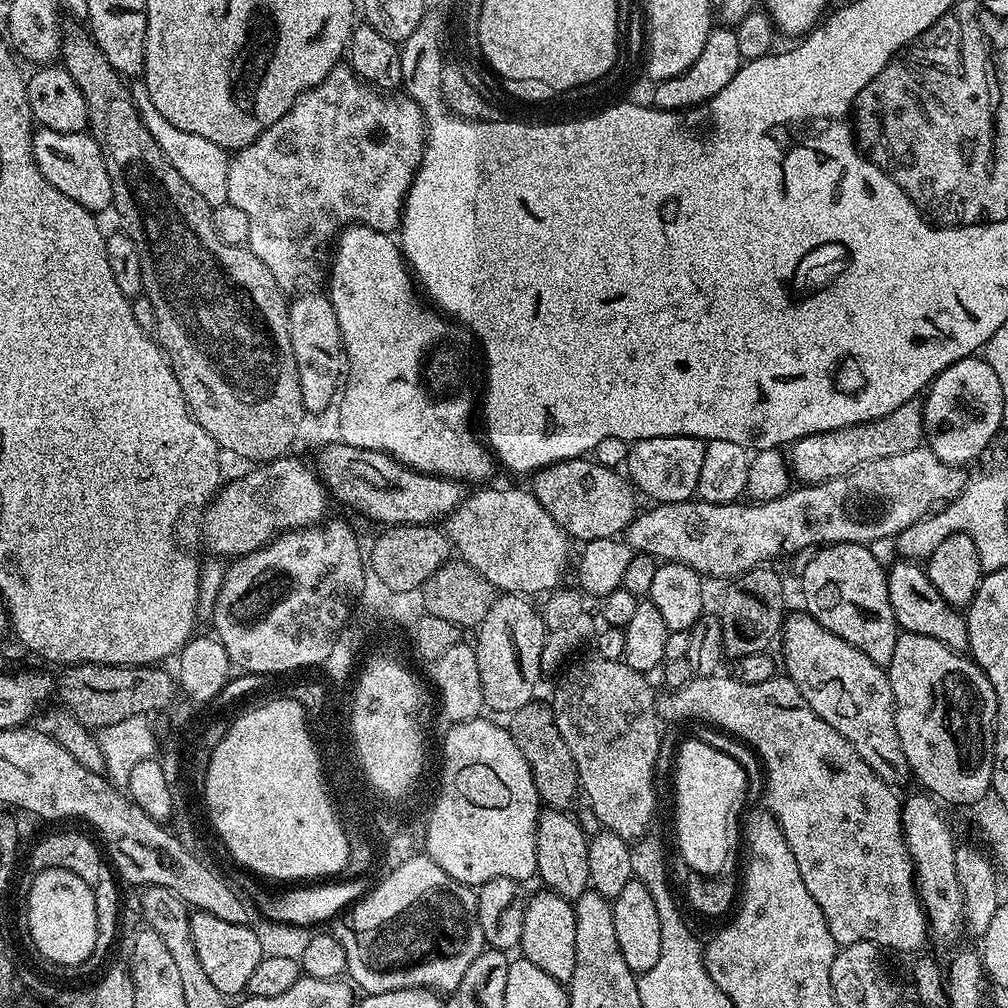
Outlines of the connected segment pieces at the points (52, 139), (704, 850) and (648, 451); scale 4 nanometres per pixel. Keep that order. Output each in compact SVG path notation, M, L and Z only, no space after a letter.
M37 127L32 133L32 153L38 170L42 170L42 178L46 178L50 186L62 190L66 198L74 198L78 206L100 214L104 207L107 209L111 205L110 174L106 174L106 162L98 142L87 131L59 132Z
M688 740L680 748L680 753L676 756L676 844L680 847L680 856L689 864L691 871L698 875L718 876L725 871L724 868L732 860L732 855L736 852L736 840L742 836L742 816L740 811L744 808L744 795L748 792L748 776L744 773L744 768L732 756L727 756L720 748L715 748L712 744L707 744L704 740Z
M663 436L642 438L628 450L626 476L641 493L645 492L656 504L682 503L696 496L702 458L706 458L705 441L697 436Z

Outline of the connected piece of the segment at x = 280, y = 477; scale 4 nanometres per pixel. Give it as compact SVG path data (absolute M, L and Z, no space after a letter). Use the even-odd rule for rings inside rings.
M293 458L269 460L223 485L203 509L204 544L216 558L239 558L275 540L282 532L311 528L329 515L330 493L315 467Z

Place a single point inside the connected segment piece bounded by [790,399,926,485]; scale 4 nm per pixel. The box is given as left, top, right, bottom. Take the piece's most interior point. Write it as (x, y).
(824, 456)

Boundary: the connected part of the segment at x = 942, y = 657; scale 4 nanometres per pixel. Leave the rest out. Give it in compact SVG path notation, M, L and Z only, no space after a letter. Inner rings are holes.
M901 631L897 635L894 658L890 658L886 671L892 687L892 697L896 703L896 725L898 726L898 738L902 738L902 754L906 754L906 762L910 766L912 776L920 779L920 784L924 787L921 789L927 790L937 801L943 802L945 805L948 803L971 806L978 802L992 787L992 753L996 746L996 695L994 686L988 681L988 675L976 665L975 660L967 655L955 652L953 648L947 648L945 644L934 638L926 638L917 632L905 631Z

